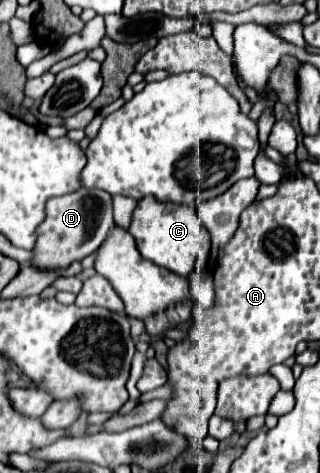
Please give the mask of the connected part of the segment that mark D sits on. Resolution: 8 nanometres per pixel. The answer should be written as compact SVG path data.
M77 189L75 193L67 193L61 197L51 197L45 203L45 219L37 227L37 241L33 247L33 259L31 265L35 269L65 269L73 261L81 261L83 257L91 255L93 249L97 249L109 235L109 229L115 225L113 221L113 207L111 207L111 195L105 191L95 189Z

